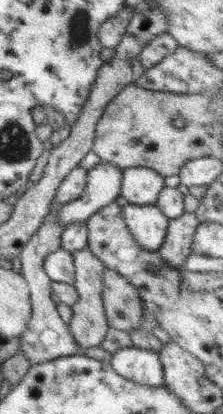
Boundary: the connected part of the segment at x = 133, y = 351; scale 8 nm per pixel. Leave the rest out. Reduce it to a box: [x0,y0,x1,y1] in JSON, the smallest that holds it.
[111,347,164,387]

